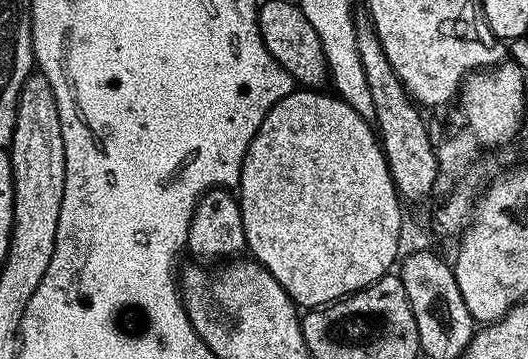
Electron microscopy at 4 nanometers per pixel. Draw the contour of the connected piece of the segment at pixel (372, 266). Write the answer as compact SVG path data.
M296 89L269 109L265 121L261 121L261 129L249 145L237 184L237 198L243 214L245 237L247 238L246 250L255 254L252 256L278 281L288 297L303 309L318 309L328 306L357 291L362 291L365 287L370 287L380 277L388 274L400 258L397 241L401 219L405 214L404 208L399 208L401 196L395 190L395 183L391 179L387 162L383 156L383 148L372 124L366 123L346 104L345 100L331 93L322 95L323 93L319 89Z

